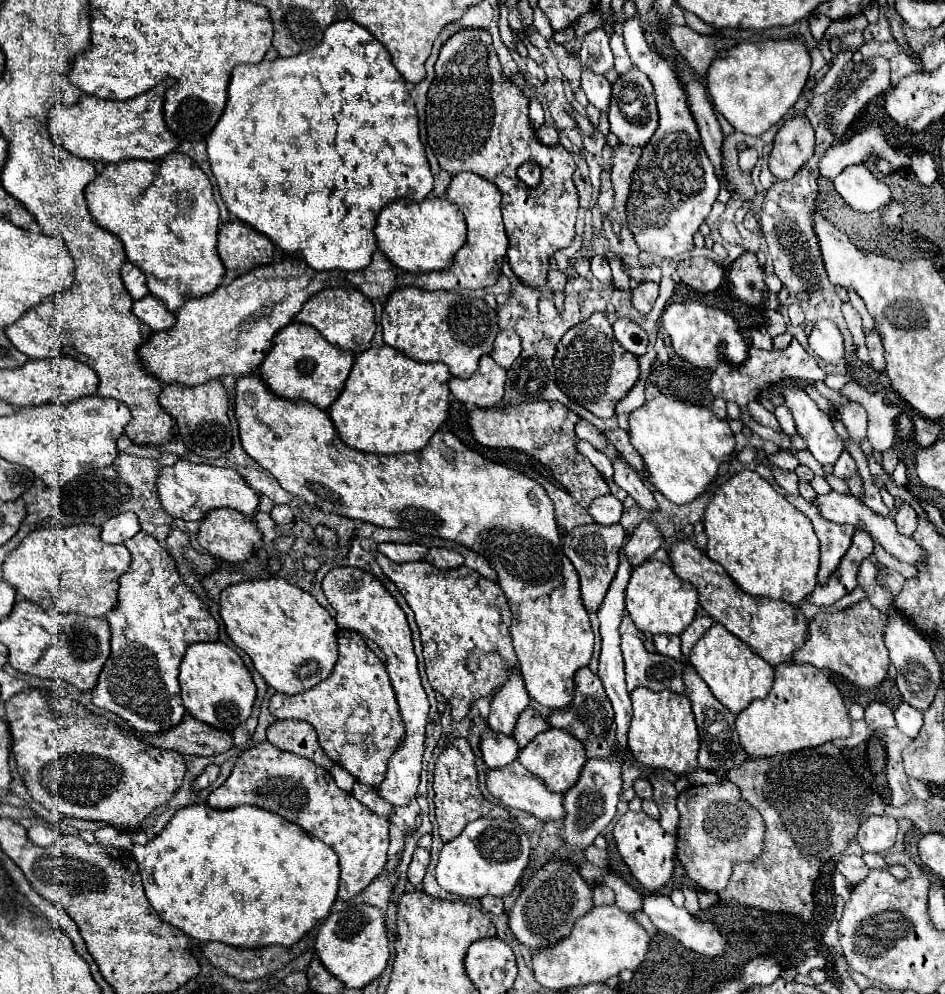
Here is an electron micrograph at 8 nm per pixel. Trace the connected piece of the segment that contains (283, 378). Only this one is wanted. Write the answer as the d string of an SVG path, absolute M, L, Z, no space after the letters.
M293 321L277 333L275 345L259 365L259 377L273 395L289 401L309 401L311 405L325 411L343 391L353 359L355 357L349 351L343 351L325 341L311 325Z

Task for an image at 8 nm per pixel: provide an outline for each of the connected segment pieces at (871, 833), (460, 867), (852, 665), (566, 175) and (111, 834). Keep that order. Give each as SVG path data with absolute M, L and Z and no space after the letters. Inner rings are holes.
M869 817L857 831L857 841L865 853L885 853L893 847L897 821L893 817Z
M471 821L459 837L443 845L437 863L437 883L457 897L481 899L485 895L493 895L503 899L515 889L521 873L529 865L529 853L527 831L517 829L511 821Z
M863 599L839 613L817 613L815 619L809 621L807 641L799 651L795 651L793 661L831 669L863 689L877 687L885 679L889 667L889 651L883 641L887 621L889 617L875 609L869 599Z
M467 27L467 29L457 31L443 43L439 51L439 59L435 63L435 79L427 93L427 107L425 107L427 143L435 151L435 157L441 169L447 171L449 175L471 171L489 179L491 183L499 187L503 195L503 201L501 201L503 223L509 237L509 251L507 251L509 265L523 285L531 289L541 289L547 283L551 257L559 249L569 247L573 241L579 195L573 183L575 161L571 153L565 147L547 147L539 143L539 139L535 137L535 129L529 121L527 105L529 105L529 99L523 95L521 87L503 75L499 57L493 49L491 35L487 29ZM527 161L537 163L543 171L541 183L537 187L527 187L517 177L517 169Z
M101 827L95 831L95 841L105 845L105 847L117 847L117 849L125 849L131 851L133 849L133 841L129 835L115 831L113 827Z

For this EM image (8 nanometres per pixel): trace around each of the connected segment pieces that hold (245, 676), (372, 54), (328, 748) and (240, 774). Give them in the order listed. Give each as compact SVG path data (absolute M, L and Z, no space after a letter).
M219 641L191 645L179 669L181 699L189 715L193 715L201 723L207 723L209 727L227 733L235 731L247 721L255 703L255 683L241 657L233 649Z
M335 21L327 27L323 41L311 51L303 51L303 55L295 55L291 59L277 57L275 61L261 61L257 65L241 65L235 67L229 81L229 97L227 107L217 121L215 129L207 137L207 155L211 163L211 171L219 185L221 199L227 211L241 223L247 223L255 231L269 237L275 245L291 255L299 255L305 263L315 271L357 271L371 263L373 253L377 251L377 239L373 235L373 227L381 209L399 199L411 199L421 203L433 191L433 175L429 171L429 161L425 157L425 147L419 141L419 121L415 105L409 97L409 87L399 75L399 71L391 63L391 55L387 49L361 25L355 21Z
M341 629L337 633L339 659L333 673L313 689L299 695L275 693L269 711L275 719L307 721L317 731L327 757L347 769L359 783L375 787L385 779L387 761L403 739L403 723L397 699L381 659L365 645L357 631Z
M269 741L259 743L239 755L239 767L233 767L231 777L211 795L213 809L235 809L255 805L273 811L291 823L307 829L309 835L327 843L339 855L341 883L339 901L349 901L361 893L383 871L389 849L389 819L375 815L351 793L339 791L329 771L323 767L273 747Z

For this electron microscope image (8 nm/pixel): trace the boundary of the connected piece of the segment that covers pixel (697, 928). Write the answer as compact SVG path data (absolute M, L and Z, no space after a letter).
M649 895L643 899L643 913L651 923L681 941L685 947L695 949L705 957L719 957L725 949L725 937L719 927L709 921L695 919L685 907L675 907L665 895Z

